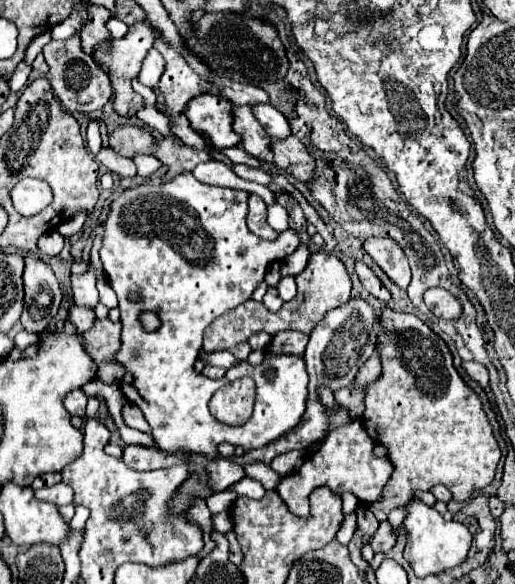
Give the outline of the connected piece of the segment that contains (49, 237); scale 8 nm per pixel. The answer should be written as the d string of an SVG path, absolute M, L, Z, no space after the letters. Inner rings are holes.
M47 232L39 238L39 252L47 256L57 256L63 250L63 236L59 232Z

